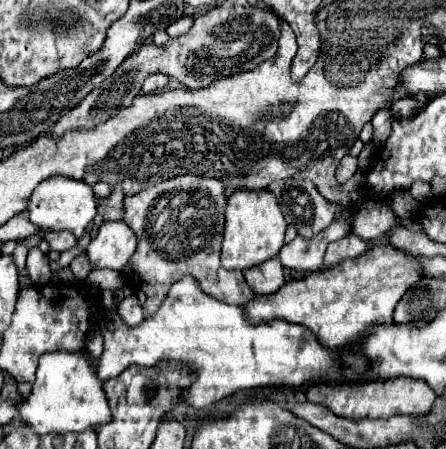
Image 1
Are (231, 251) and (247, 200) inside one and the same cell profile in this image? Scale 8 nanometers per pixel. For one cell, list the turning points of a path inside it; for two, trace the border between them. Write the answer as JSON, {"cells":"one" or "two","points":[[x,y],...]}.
{"cells":"one","points":[[242,236]]}

